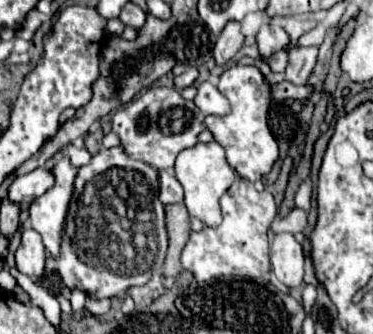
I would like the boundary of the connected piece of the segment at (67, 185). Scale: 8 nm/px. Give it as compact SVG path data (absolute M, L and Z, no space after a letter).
M64 157L52 167L52 171L56 175L56 185L30 205L30 223L32 223L32 229L42 235L44 247L54 257L58 257L68 203L72 199L74 177L78 169L70 163L70 159Z

